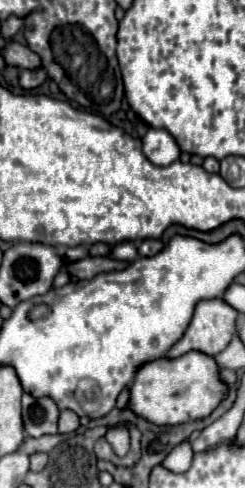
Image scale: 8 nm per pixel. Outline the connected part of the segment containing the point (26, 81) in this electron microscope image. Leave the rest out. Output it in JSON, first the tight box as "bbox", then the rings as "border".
{"bbox":[19,68,47,90],"border":[[[37,68],[37,70],[21,70],[19,72],[19,84],[25,90],[31,90],[31,88],[41,86],[45,78],[47,78],[47,74],[45,74],[43,68]]]}

